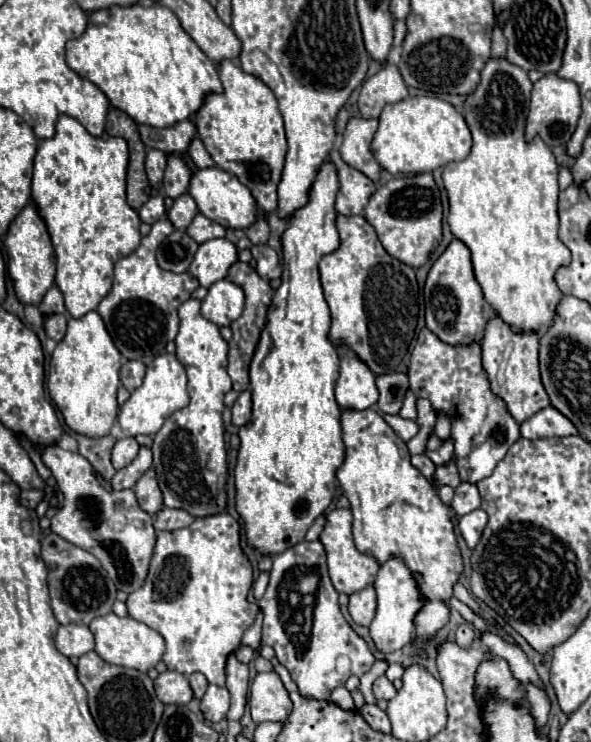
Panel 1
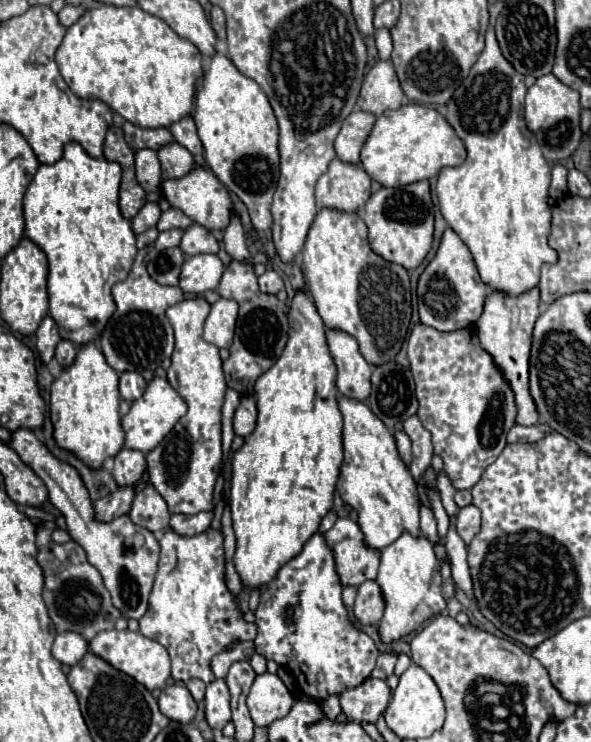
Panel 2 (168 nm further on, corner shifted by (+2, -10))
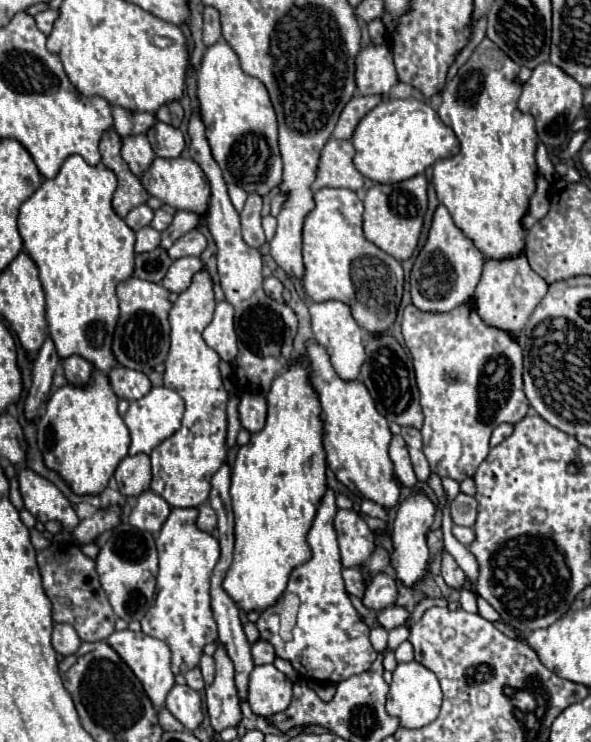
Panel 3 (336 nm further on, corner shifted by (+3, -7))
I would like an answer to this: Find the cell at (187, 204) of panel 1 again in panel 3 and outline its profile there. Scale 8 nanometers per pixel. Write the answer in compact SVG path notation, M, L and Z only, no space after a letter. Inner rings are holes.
M162 206L162 208L158 208L156 212L154 212L154 220L152 220L152 228L156 228L158 232L162 232L162 230L166 230L168 226L170 226L170 222L172 222L172 218L174 218L174 208L172 206Z

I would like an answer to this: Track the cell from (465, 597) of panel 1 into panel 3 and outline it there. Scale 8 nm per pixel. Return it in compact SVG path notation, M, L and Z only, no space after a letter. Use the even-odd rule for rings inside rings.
M392 436L388 452L390 452L390 460L394 464L394 472L396 472L398 480L404 486L414 488L416 486L416 476L414 476L412 462L410 462L410 456L408 456L408 448L406 448L402 436Z

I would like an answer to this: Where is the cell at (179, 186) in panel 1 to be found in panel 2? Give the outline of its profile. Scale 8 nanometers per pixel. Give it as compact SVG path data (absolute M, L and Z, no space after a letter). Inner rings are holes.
M171 143L159 149L159 161L163 169L163 179L181 179L193 169L191 153L179 143Z

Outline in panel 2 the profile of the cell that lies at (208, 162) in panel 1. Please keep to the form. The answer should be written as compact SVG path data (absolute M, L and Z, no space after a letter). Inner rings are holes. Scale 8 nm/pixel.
M183 117L181 121L173 123L173 125L169 127L169 131L173 133L173 137L175 137L175 141L177 141L179 145L183 145L185 149L189 149L189 153L191 153L193 159L195 159L195 165L193 165L193 167L195 167L195 169L205 167L203 147L201 147L201 141L199 141L199 137L197 137L193 119L191 119L191 117Z

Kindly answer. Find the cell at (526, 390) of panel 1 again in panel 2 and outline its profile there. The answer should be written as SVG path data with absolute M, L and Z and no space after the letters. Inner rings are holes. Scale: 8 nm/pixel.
M533 289L513 299L501 293L489 295L485 299L485 311L481 319L475 323L481 347L493 357L495 367L499 369L499 373L503 375L503 379L509 383L511 391L515 393L519 425L535 425L539 419L537 407L529 393L529 351L533 341L533 325L537 317L539 317L539 289Z

